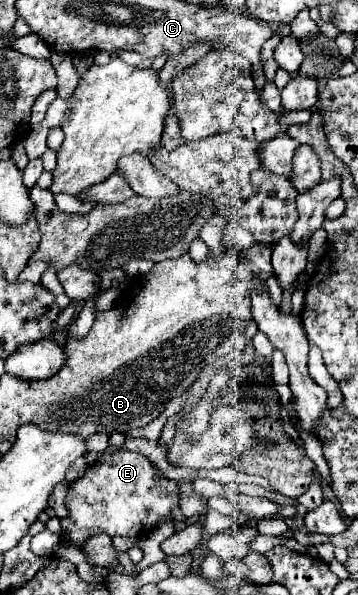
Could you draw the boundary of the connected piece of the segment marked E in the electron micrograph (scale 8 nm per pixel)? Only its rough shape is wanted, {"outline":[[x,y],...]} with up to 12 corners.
{"outline":[[141,451],[89,465],[63,537],[137,537],[179,503]]}

